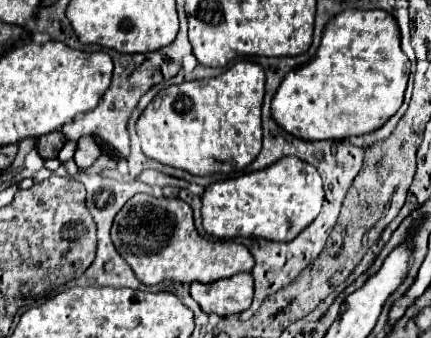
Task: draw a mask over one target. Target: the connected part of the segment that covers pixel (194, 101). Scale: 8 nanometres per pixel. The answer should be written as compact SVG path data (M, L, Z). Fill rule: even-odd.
M240 60L230 70L226 70L216 78L182 82L160 90L136 122L138 136L142 142L142 152L148 158L158 160L160 164L186 170L194 176L208 176L216 172L230 174L236 170L244 170L262 150L260 106L264 98L264 84L266 76L262 66L248 60Z

